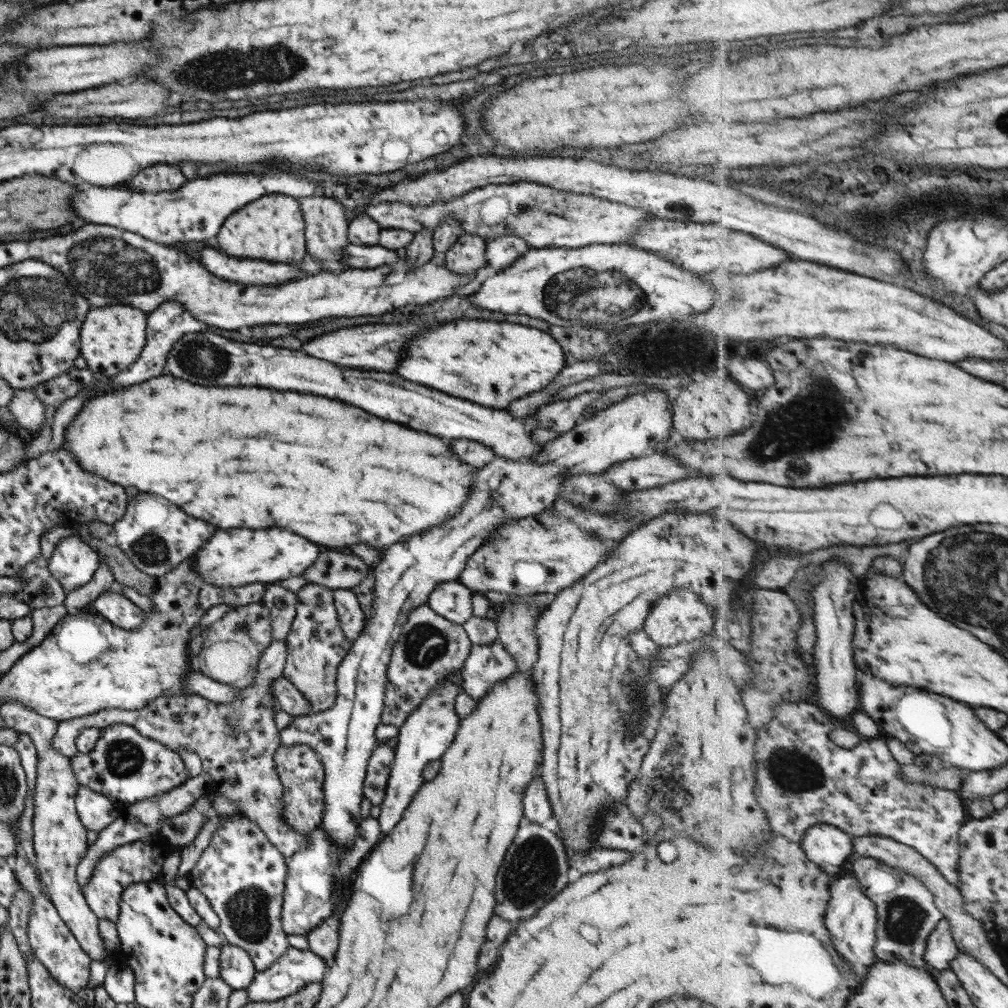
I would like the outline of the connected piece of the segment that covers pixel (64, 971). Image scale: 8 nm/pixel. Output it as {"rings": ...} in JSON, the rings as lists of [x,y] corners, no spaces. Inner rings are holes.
{"rings":[[[17,848],[15,858],[10,859],[12,870],[14,870],[17,882],[30,894],[32,905],[29,911],[29,918],[26,926],[26,935],[32,955],[47,968],[49,975],[61,986],[69,989],[69,991],[78,992],[82,988],[87,988],[89,983],[89,964],[91,959],[80,949],[80,944],[74,939],[70,930],[60,919],[50,899],[47,899],[35,881],[33,869],[25,860],[25,854]]]}

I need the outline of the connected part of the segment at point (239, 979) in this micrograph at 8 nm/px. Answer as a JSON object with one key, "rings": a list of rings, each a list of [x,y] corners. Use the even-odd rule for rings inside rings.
{"rings":[[[220,945],[218,978],[232,990],[247,989],[256,974],[249,955],[238,946]]]}

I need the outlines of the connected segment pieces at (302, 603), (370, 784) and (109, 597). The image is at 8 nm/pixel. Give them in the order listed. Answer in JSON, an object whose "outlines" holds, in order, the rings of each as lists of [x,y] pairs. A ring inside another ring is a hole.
{"outlines":[[[[313,583],[301,586],[295,593],[295,614],[290,631],[283,640],[286,646],[286,657],[282,676],[308,702],[309,715],[326,711],[334,704],[336,670],[351,646],[351,643],[344,638],[337,621],[332,591],[329,587]]],[[[379,743],[370,755],[362,784],[362,798],[369,800],[371,805],[378,805],[384,797],[389,766],[395,756],[394,749]]],[[[103,591],[89,608],[122,630],[133,631],[145,621],[145,613],[121,593]]]]}

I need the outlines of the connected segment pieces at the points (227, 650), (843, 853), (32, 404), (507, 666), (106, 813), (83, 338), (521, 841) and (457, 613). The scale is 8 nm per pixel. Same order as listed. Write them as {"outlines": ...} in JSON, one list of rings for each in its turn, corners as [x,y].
{"outlines":[[[[247,603],[226,612],[223,618],[213,622],[206,630],[201,650],[195,656],[196,669],[215,682],[225,683],[233,688],[243,688],[252,683],[261,653],[272,641],[271,616],[261,603]]],[[[829,823],[811,826],[802,846],[813,862],[835,877],[847,869],[843,866],[848,864],[849,856],[854,852],[853,836]]],[[[30,388],[14,389],[8,402],[8,410],[16,423],[31,438],[43,426],[43,406],[44,404],[34,395],[34,390]]],[[[497,640],[489,644],[471,645],[462,664],[461,690],[475,702],[504,678],[513,676],[516,664],[513,657]]],[[[83,785],[77,787],[74,807],[83,828],[97,833],[118,815],[118,805],[115,802]]],[[[106,305],[88,310],[79,329],[79,354],[87,369],[114,377],[125,370],[145,344],[146,313],[127,305]]],[[[522,816],[512,844],[505,852],[503,866],[497,870],[494,915],[513,925],[531,918],[567,884],[568,867],[568,856],[555,833]]],[[[457,581],[440,582],[428,594],[426,605],[438,616],[463,625],[472,616],[471,591]]]]}

